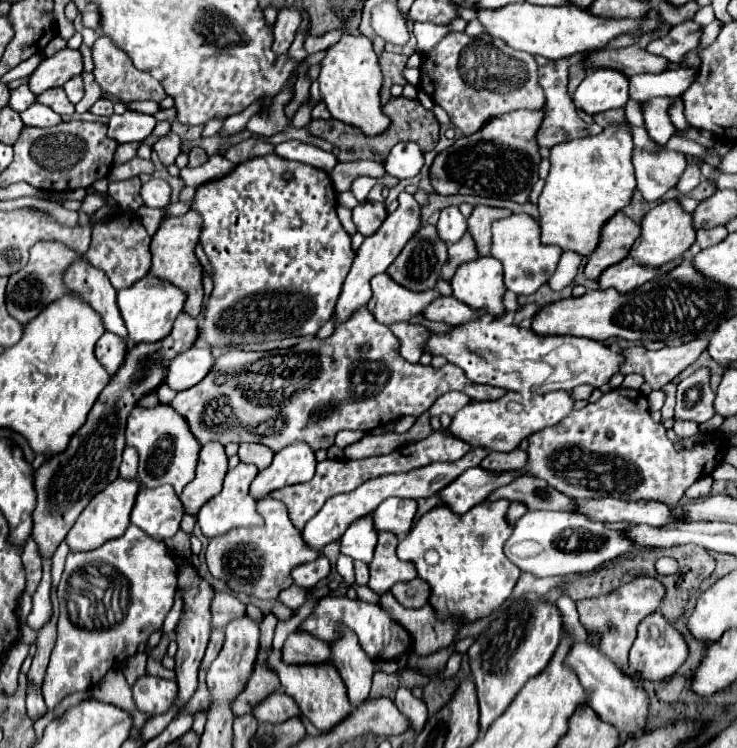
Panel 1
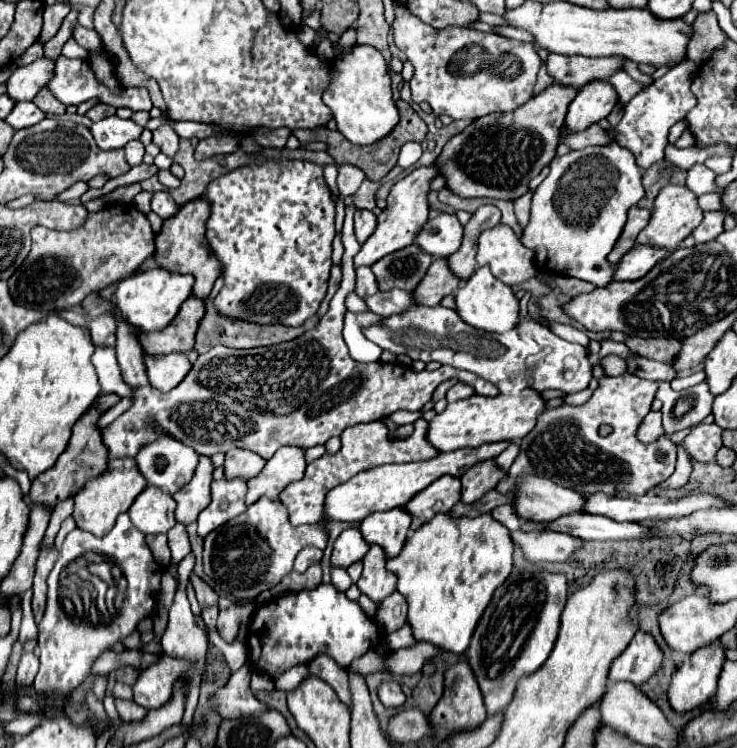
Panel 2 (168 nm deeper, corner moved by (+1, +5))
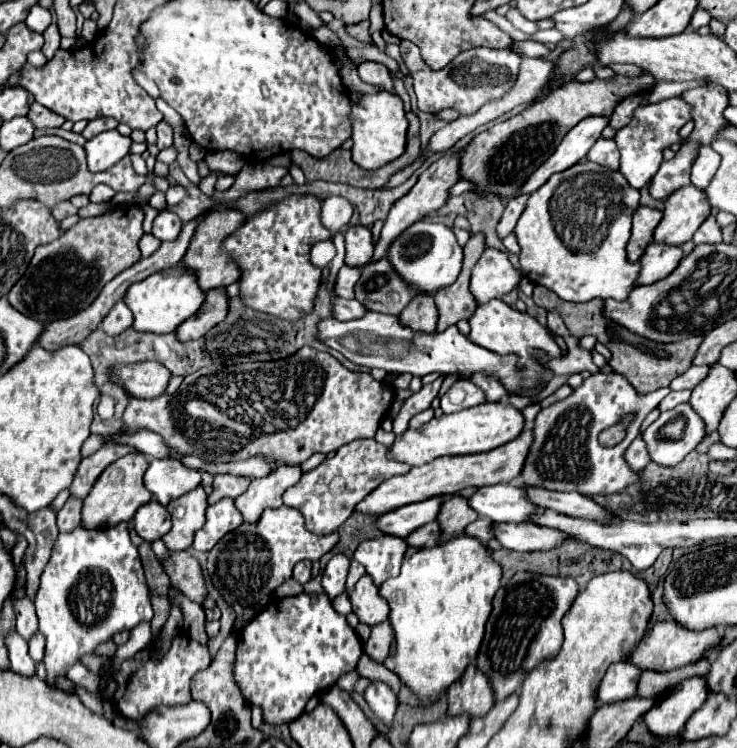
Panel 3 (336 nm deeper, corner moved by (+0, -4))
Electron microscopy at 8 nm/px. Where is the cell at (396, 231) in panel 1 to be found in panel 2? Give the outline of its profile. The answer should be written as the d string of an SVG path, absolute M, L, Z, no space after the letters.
M437 165L419 167L391 187L389 197L387 197L387 207L377 217L377 227L375 227L373 235L363 243L361 251L355 255L355 265L373 265L373 261L379 261L385 255L411 245L413 233L417 233L417 229L427 221L427 211L429 211L427 195L431 191L429 185L437 175L439 175Z

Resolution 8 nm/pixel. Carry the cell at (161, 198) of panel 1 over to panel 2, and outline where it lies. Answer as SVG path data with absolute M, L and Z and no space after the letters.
M161 191L161 193L155 193L155 195L153 195L153 199L151 199L151 209L153 209L153 213L157 213L163 221L169 219L169 217L173 217L173 215L179 211L177 203L173 201L173 197L171 197L167 191Z

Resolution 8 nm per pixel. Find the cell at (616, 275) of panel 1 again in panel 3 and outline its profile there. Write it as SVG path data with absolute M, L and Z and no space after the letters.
M650 244L646 252L640 258L642 270L638 272L638 282L640 284L652 284L656 280L666 278L674 266L682 260L682 248L680 246L666 246L666 244Z

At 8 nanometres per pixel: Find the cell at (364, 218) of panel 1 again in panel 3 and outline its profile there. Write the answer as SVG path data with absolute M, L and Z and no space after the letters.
M350 226L346 230L346 264L348 266L360 266L370 262L374 242L372 242L372 232L368 226Z

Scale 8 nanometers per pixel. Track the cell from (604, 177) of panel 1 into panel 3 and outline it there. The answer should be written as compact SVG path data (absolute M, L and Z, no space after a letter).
M578 162L564 172L552 174L528 200L514 232L520 244L520 268L534 282L554 290L570 302L586 302L592 298L624 300L634 288L640 266L626 260L626 244L632 230L632 214L640 204L640 192L628 186L618 170L606 170L594 162Z

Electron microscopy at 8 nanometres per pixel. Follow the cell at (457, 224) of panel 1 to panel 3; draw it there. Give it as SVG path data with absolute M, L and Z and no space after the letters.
M426 220L416 222L410 226L400 238L394 240L394 244L388 250L388 260L396 268L396 272L412 286L418 288L418 292L434 294L442 286L450 286L460 274L462 268L462 248L456 242L454 232L444 224L432 224Z

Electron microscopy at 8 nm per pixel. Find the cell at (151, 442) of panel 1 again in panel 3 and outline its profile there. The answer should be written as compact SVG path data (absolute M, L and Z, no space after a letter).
M154 458L144 474L144 486L154 494L154 498L168 506L170 500L194 490L200 484L200 470L186 470L176 458Z

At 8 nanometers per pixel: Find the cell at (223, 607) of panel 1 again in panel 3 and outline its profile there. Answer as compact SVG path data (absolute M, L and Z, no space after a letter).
M170 552L164 564L166 574L170 576L172 586L182 590L192 602L202 604L206 598L204 578L202 570L196 558L192 558L188 552Z

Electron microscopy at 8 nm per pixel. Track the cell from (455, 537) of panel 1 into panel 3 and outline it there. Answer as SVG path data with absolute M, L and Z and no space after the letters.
M460 534L448 542L436 544L432 548L420 548L410 558L402 562L402 570L398 576L388 578L380 586L380 594L390 604L390 622L394 626L398 650L395 655L389 655L384 661L384 666L390 668L400 676L400 680L410 686L422 704L434 702L452 682L456 682L464 668L476 660L484 624L492 610L492 598L500 588L502 566L490 558L490 550L482 546L474 536Z

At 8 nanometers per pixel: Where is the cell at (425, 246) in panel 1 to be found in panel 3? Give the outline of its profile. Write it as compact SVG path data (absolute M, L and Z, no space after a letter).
M386 258L366 264L356 284L356 300L372 312L398 316L414 296L416 290L394 274L394 266Z

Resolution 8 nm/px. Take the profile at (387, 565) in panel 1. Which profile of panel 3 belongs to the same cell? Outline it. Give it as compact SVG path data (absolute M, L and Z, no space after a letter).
M364 574L362 580L358 580L356 588L350 594L350 602L352 602L352 610L358 614L360 622L364 622L368 626L384 622L390 614L388 602L378 594L378 586L374 586L374 582L370 582L368 574Z

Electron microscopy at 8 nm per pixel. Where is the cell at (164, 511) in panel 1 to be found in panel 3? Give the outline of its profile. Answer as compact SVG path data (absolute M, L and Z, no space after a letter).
M150 500L148 504L144 504L136 516L134 516L134 530L138 532L140 538L144 538L146 542L154 542L158 538L162 538L168 530L170 530L170 514L168 510Z

